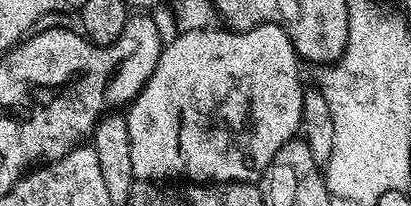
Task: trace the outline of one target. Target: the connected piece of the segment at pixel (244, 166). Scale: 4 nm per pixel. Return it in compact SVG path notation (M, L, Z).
M264 22L261 26L253 26L251 30L231 30L229 28L211 28L208 30L193 30L192 32L180 32L176 36L176 40L165 43L162 48L162 55L160 60L156 64L156 68L152 72L152 76L146 81L146 87L138 93L137 98L133 102L129 103L128 109L125 111L126 123L128 124L128 140L132 143L132 172L135 179L141 180L146 184L162 184L167 180L189 180L194 184L209 184L211 182L254 182L261 179L262 175L266 173L268 164L272 164L272 156L276 156L276 152L280 152L280 148L291 138L295 137L299 133L302 125L302 92L304 89L304 83L302 78L298 75L298 65L300 65L300 59L298 53L294 50L292 40L284 32L284 28L280 28L275 22Z

